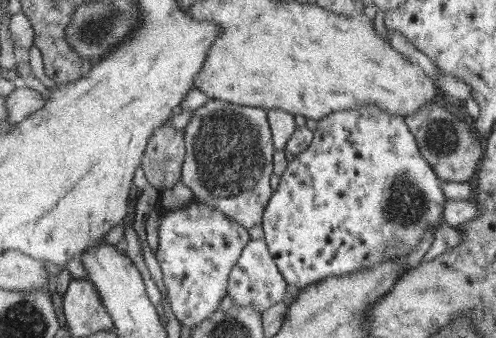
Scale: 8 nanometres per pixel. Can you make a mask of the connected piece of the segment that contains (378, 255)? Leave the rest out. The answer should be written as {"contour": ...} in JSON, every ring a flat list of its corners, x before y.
{"contour":[[366,104,358,110,340,110,330,116,322,118,317,123,314,140,306,151,295,155,286,170,280,177,280,182,266,207,264,218,262,219,263,234,268,243,269,252,273,255,278,269,285,276,289,285,294,285,300,289,312,286,329,278,330,276,344,276,350,273,363,270,372,264,383,262,391,258,404,258,422,238,423,232,431,228,431,232,442,223,442,207,446,201,446,196,442,194,441,180,434,174,433,168,425,161,425,157,417,148,417,141,409,128,404,126,402,116,394,116,388,112,382,112,374,104]]}

